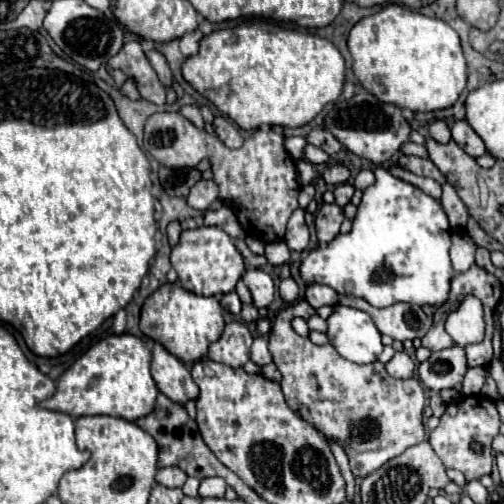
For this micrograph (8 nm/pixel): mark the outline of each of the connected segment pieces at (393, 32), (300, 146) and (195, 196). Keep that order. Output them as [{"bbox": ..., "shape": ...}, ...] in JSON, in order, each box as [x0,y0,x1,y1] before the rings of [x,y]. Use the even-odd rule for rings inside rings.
[{"bbox":[349,4,467,112],"shape":[[[389,4],[377,14],[359,20],[349,34],[353,72],[359,82],[381,102],[433,112],[457,102],[467,84],[467,60],[459,34],[443,20],[413,12],[407,6]]]},{"bbox":[285,136,307,160],"shape":[[[293,136],[293,138],[285,138],[285,148],[287,152],[295,158],[295,160],[303,160],[303,150],[305,150],[305,144],[307,140],[305,138],[299,138],[299,136]]]},{"bbox":[187,180,219,210],"shape":[[[199,180],[189,196],[187,196],[187,204],[195,210],[207,210],[211,206],[213,200],[217,200],[219,196],[219,190],[217,190],[217,184],[213,180]]]}]

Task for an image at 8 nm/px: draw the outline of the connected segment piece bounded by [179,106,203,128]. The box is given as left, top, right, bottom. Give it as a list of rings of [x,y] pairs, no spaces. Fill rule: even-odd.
[[[183,106],[179,112],[181,112],[187,120],[191,120],[197,128],[203,128],[203,118],[201,118],[201,114],[199,114],[199,108],[197,108],[197,106]]]

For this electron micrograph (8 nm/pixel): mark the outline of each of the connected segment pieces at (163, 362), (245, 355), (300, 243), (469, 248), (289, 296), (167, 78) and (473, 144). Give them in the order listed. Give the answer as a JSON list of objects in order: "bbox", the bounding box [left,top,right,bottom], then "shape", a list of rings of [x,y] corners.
[{"bbox":[151,344,199,404],"shape":[[[161,344],[153,346],[153,362],[151,362],[151,376],[165,396],[169,396],[177,404],[187,404],[189,400],[197,400],[199,388],[193,382],[189,370],[169,354]]]},{"bbox":[209,322,253,368],"shape":[[[229,322],[221,338],[209,346],[209,358],[231,368],[241,368],[249,360],[251,344],[253,336],[243,322]]]},{"bbox":[285,208,309,250],"shape":[[[297,208],[293,212],[293,216],[289,218],[289,224],[287,224],[287,234],[285,234],[285,244],[291,248],[291,250],[305,250],[307,244],[309,244],[309,228],[305,224],[305,218],[303,218],[303,210]]]},{"bbox":[451,234,475,272],"shape":[[[455,234],[453,236],[453,246],[451,246],[451,264],[453,270],[467,272],[475,264],[475,244],[467,234]]]},{"bbox":[279,278,299,304],"shape":[[[285,278],[281,284],[279,284],[279,294],[281,298],[289,304],[289,302],[295,302],[297,300],[297,294],[299,294],[299,288],[297,288],[297,282],[293,278]]]},{"bbox":[145,50,171,86],"shape":[[[145,50],[145,56],[147,56],[147,60],[151,62],[153,70],[159,74],[159,80],[161,80],[165,86],[171,86],[171,68],[169,68],[165,56],[163,56],[161,52],[157,52],[157,50]]]},{"bbox":[451,120,487,158],"shape":[[[467,120],[455,122],[453,128],[451,128],[451,134],[453,134],[453,140],[457,142],[457,146],[463,148],[469,156],[479,158],[479,156],[483,156],[487,152],[483,140],[475,134],[475,130],[469,126]]]}]

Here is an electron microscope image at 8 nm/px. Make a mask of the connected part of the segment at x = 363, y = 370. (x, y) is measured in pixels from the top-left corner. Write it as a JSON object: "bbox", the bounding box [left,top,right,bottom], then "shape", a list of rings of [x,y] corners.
{"bbox":[269,300,425,478],"shape":[[[297,300],[277,314],[269,336],[269,352],[283,374],[281,390],[291,410],[343,446],[357,478],[373,474],[393,456],[419,444],[425,438],[421,382],[391,378],[381,362],[361,366],[341,358],[333,346],[315,346],[309,338],[293,332],[291,318],[299,314],[315,314],[315,310],[305,300]]]}

